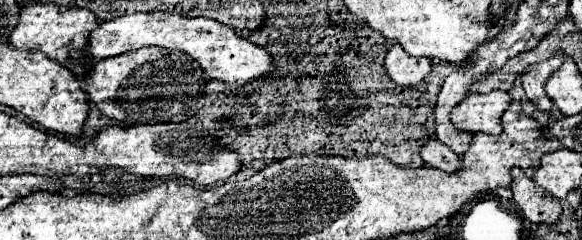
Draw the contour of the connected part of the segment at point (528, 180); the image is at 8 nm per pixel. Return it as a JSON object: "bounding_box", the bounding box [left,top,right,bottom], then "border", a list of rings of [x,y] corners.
{"bounding_box":[512,168,562,224],"border":[[[522,168],[512,170],[512,194],[522,216],[534,224],[556,224],[562,216],[562,204],[546,190],[534,184],[532,176],[528,176]]]}

